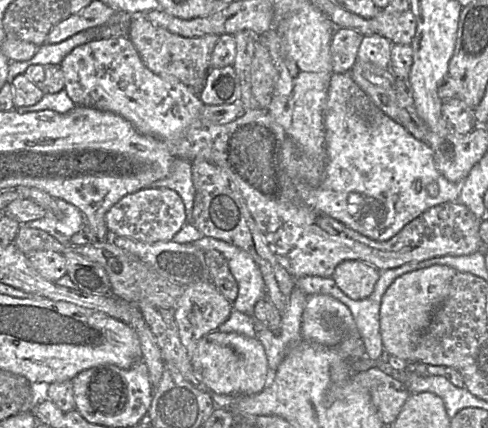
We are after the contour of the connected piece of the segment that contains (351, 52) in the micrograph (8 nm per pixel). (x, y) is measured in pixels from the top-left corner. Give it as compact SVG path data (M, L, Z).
M336 28L330 45L334 74L351 70L358 59L358 50L364 35L352 28Z

